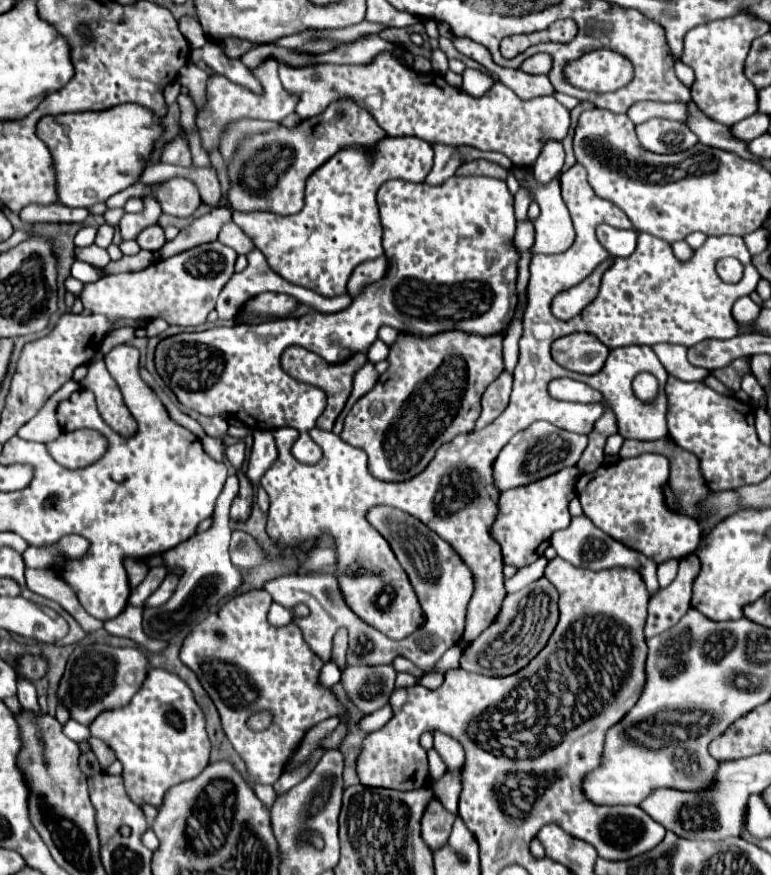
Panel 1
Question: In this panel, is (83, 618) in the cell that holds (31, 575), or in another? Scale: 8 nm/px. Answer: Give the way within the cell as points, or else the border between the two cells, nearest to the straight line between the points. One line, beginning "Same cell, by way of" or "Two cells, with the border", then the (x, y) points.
Same cell, by way of (60, 590)

